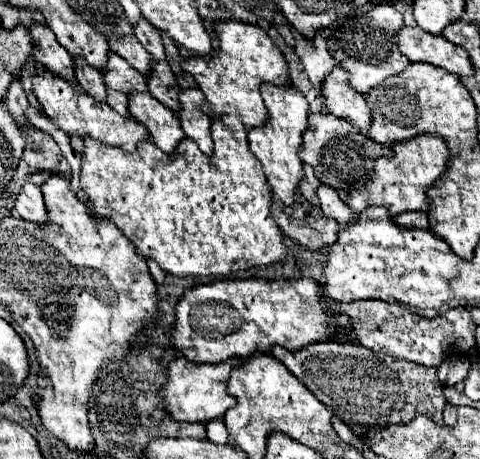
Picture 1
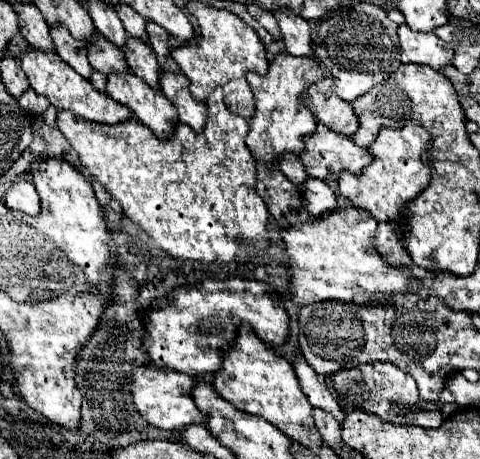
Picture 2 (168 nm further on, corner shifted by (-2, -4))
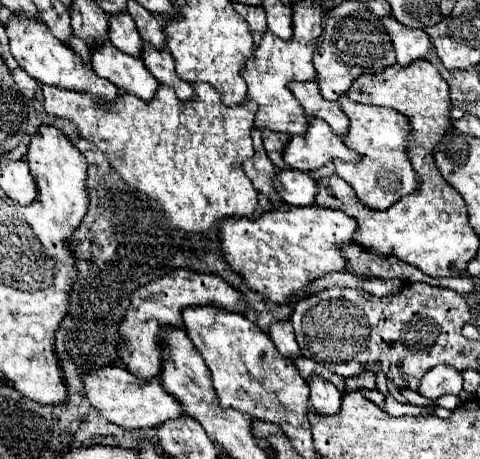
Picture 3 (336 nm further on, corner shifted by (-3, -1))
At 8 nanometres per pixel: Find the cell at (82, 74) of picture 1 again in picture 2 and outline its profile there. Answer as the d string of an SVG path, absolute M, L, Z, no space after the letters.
M62 23L50 25L50 35L52 35L52 41L54 41L54 45L56 45L56 53L58 53L74 71L78 71L84 79L88 79L94 69L92 69L90 63L88 63L86 43L82 43L80 39L74 39L74 37L70 35L70 31L66 31L66 27L62 27Z

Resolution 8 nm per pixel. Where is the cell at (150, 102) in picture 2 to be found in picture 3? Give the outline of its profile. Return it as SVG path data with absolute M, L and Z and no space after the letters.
M103 44L99 52L93 52L91 66L97 76L113 82L121 92L129 92L145 102L153 100L159 90L157 78L145 68L145 64L119 52L113 44Z

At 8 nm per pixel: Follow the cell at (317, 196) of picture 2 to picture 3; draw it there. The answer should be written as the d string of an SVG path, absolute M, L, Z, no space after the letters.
M281 170L279 176L279 194L291 206L311 206L317 196L317 180L311 174L301 170Z

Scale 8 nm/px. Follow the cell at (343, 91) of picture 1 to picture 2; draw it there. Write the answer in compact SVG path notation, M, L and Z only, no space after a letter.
M324 77L304 91L302 103L314 113L316 121L324 123L330 131L340 135L354 135L358 129L358 117L354 115L350 103L340 99L330 91L332 77Z

